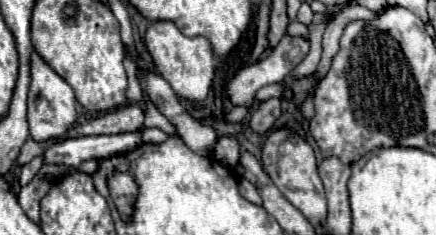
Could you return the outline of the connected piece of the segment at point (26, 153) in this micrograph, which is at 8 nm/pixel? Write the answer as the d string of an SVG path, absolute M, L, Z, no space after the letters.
M28 139L28 141L24 143L24 147L22 147L18 159L16 159L16 165L26 165L26 163L30 163L36 155L40 155L40 153L42 153L48 145L52 145L54 141L56 141L56 139L50 139L50 141L38 143L38 141L34 141L34 139Z

